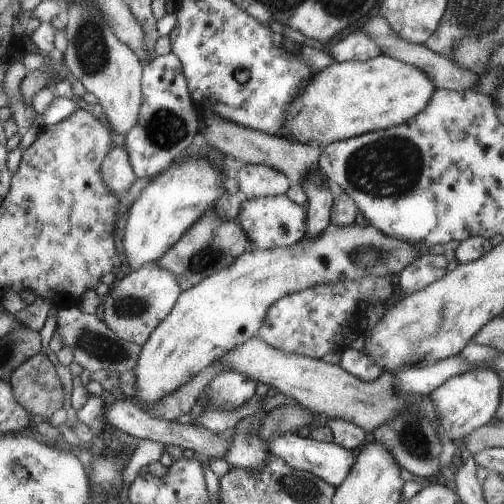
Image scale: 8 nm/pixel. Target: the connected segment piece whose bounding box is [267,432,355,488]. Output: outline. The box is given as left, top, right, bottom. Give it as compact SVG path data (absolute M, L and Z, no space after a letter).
M291 432L285 434L273 434L269 444L269 453L276 458L281 458L284 464L298 471L309 472L315 478L323 480L331 488L337 488L347 477L351 466L354 464L355 453L352 450L345 450L333 442L319 442L308 438L305 434L294 435Z

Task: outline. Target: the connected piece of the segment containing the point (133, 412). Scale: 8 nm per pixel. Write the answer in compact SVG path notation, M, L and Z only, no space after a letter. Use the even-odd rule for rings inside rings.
M115 398L115 400L105 406L103 412L103 422L115 427L117 430L138 439L148 439L161 445L176 445L181 449L192 450L196 455L202 455L210 460L212 458L223 458L229 451L234 433L233 428L223 432L213 432L201 426L188 423L178 424L174 421L160 420L154 418L140 410L135 404L132 404L128 398Z

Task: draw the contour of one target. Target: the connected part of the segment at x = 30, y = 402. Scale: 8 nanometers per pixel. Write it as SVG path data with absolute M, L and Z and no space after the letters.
M43 352L27 358L23 364L19 364L9 378L11 394L15 402L28 414L39 415L45 420L63 406L63 388L55 372L55 363L51 362Z

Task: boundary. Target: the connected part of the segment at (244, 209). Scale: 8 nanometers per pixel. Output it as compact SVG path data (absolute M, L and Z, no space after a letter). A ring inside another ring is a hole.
M285 195L257 196L241 202L236 220L251 240L251 249L283 248L298 242L305 234L306 210Z

